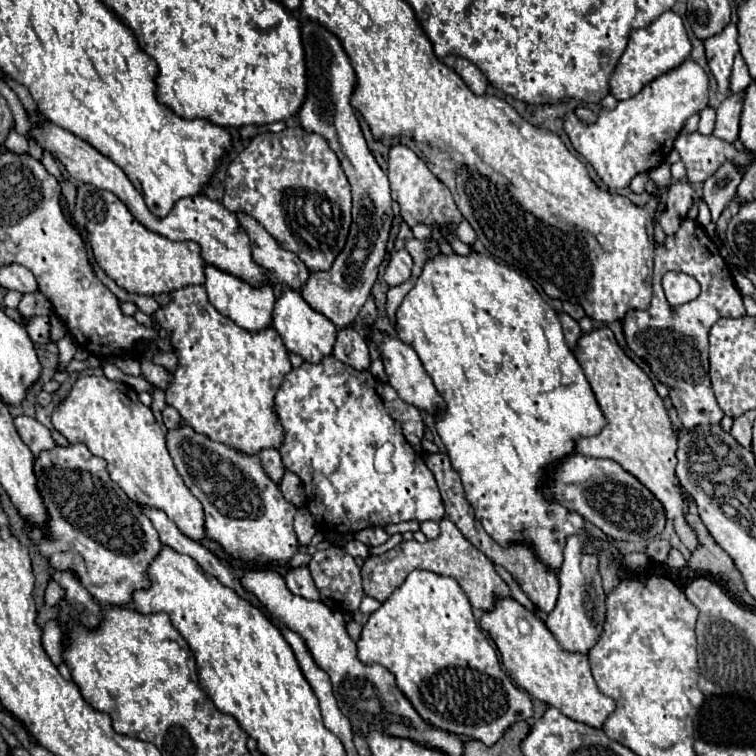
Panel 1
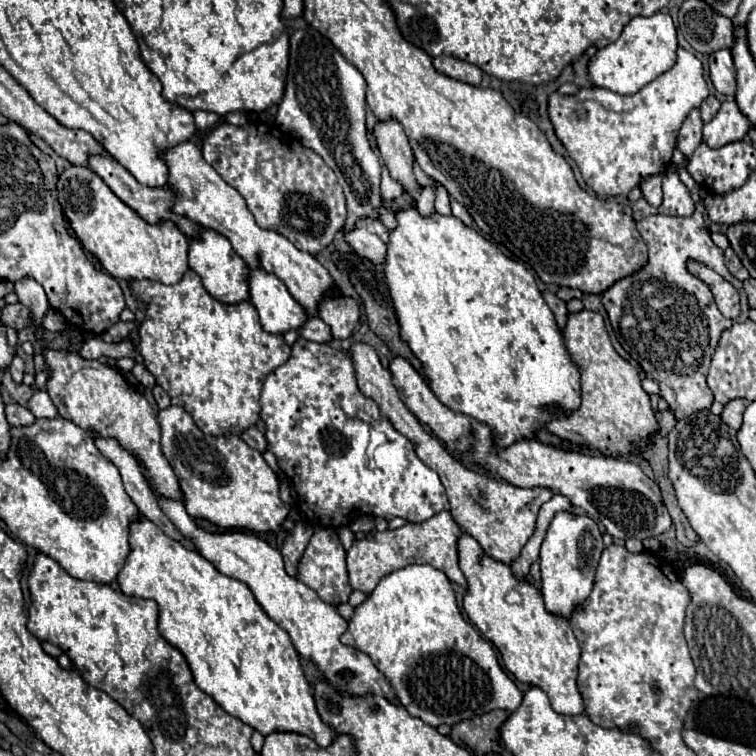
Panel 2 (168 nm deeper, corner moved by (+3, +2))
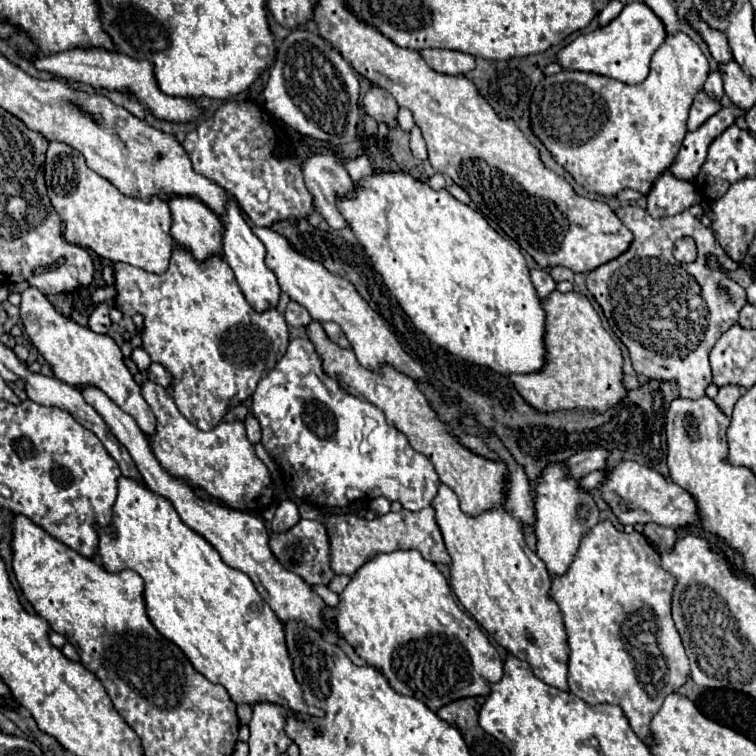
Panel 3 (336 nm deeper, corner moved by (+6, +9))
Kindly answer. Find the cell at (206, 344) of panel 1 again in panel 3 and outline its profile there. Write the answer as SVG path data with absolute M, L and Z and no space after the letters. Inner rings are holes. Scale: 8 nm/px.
M176 243L172 247L170 267L164 273L156 275L128 263L114 263L114 279L116 303L122 303L122 313L126 317L136 313L144 315L144 331L138 331L144 349L150 353L152 361L162 363L174 377L174 387L168 389L168 393L174 397L180 413L202 431L214 429L226 411L246 401L254 393L262 375L266 375L286 353L290 339L282 313L278 309L256 313L240 293L232 269L220 255L196 261L186 247Z

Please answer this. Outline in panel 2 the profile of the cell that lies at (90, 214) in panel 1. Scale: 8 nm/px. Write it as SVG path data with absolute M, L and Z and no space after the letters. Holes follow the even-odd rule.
M69 166L67 170L63 170L57 182L57 190L63 214L67 216L75 236L113 278L177 284L189 270L189 238L171 222L159 226L147 224L135 210L123 204L89 168Z

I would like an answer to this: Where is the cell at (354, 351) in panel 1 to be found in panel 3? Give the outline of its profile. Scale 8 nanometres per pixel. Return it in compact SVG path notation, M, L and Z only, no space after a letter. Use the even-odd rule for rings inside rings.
M290 301L290 303L288 303L286 313L284 313L284 319L286 319L286 323L292 325L292 327L304 327L304 325L308 325L308 323L312 321L310 313L308 313L300 303L296 303L296 301Z

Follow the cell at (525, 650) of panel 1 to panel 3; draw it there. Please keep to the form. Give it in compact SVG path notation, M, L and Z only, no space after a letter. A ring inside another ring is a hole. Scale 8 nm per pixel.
M446 485L438 487L438 495L432 501L432 507L436 511L436 523L442 531L448 555L452 559L450 585L462 607L478 621L484 631L488 631L496 639L498 645L502 645L514 657L528 661L534 675L540 677L546 685L552 685L560 691L568 691L568 645L562 615L558 605L548 597L550 573L540 561L540 557L526 545L520 523L502 505L496 505L476 517L466 515L458 505L456 493Z

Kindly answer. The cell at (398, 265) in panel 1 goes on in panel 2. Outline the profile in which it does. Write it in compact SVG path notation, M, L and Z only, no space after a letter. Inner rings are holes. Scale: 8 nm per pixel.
M361 220L353 232L345 234L345 240L359 256L373 264L383 264L387 256L387 232L379 220Z

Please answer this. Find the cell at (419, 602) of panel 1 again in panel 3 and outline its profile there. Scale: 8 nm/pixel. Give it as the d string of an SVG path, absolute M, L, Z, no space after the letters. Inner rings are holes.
M416 549L376 553L368 559L340 593L336 627L338 633L354 647L358 657L378 667L398 693L424 701L432 711L438 711L442 705L462 697L488 695L490 683L500 681L504 673L502 659L480 625L456 605L444 575Z

